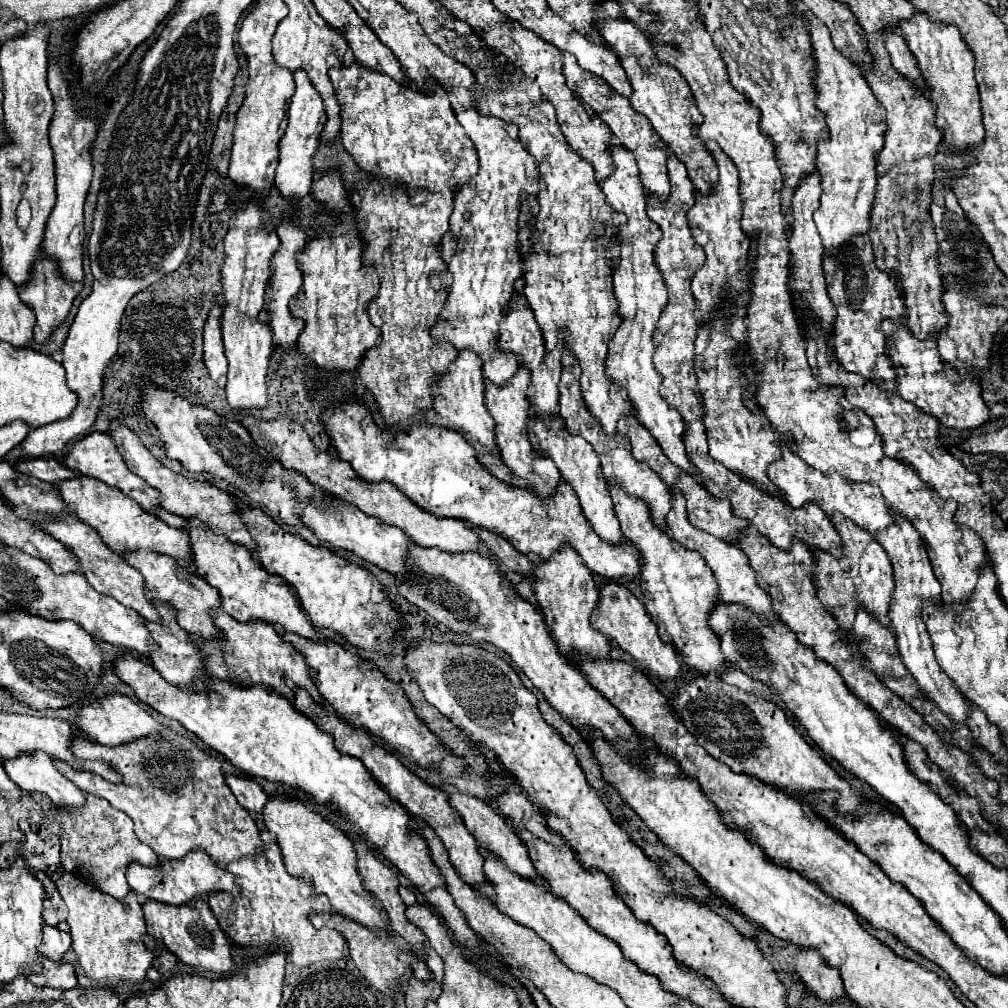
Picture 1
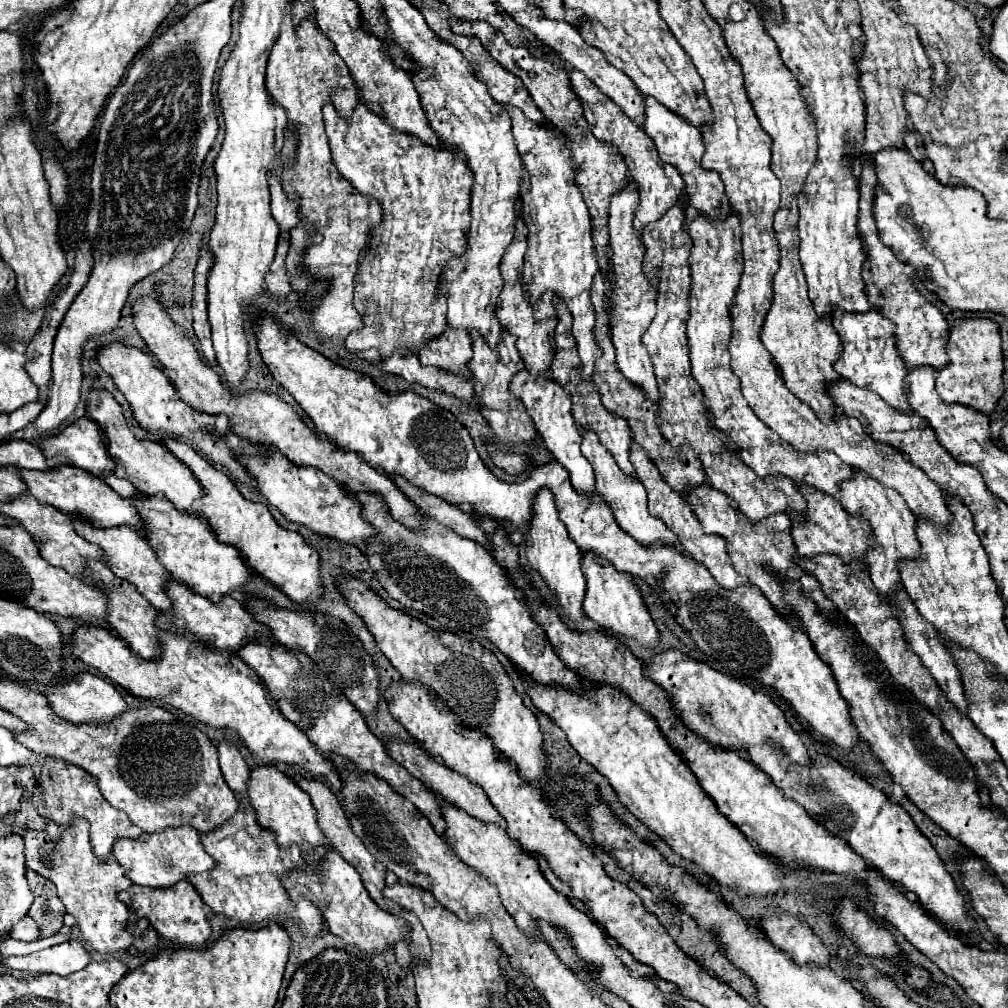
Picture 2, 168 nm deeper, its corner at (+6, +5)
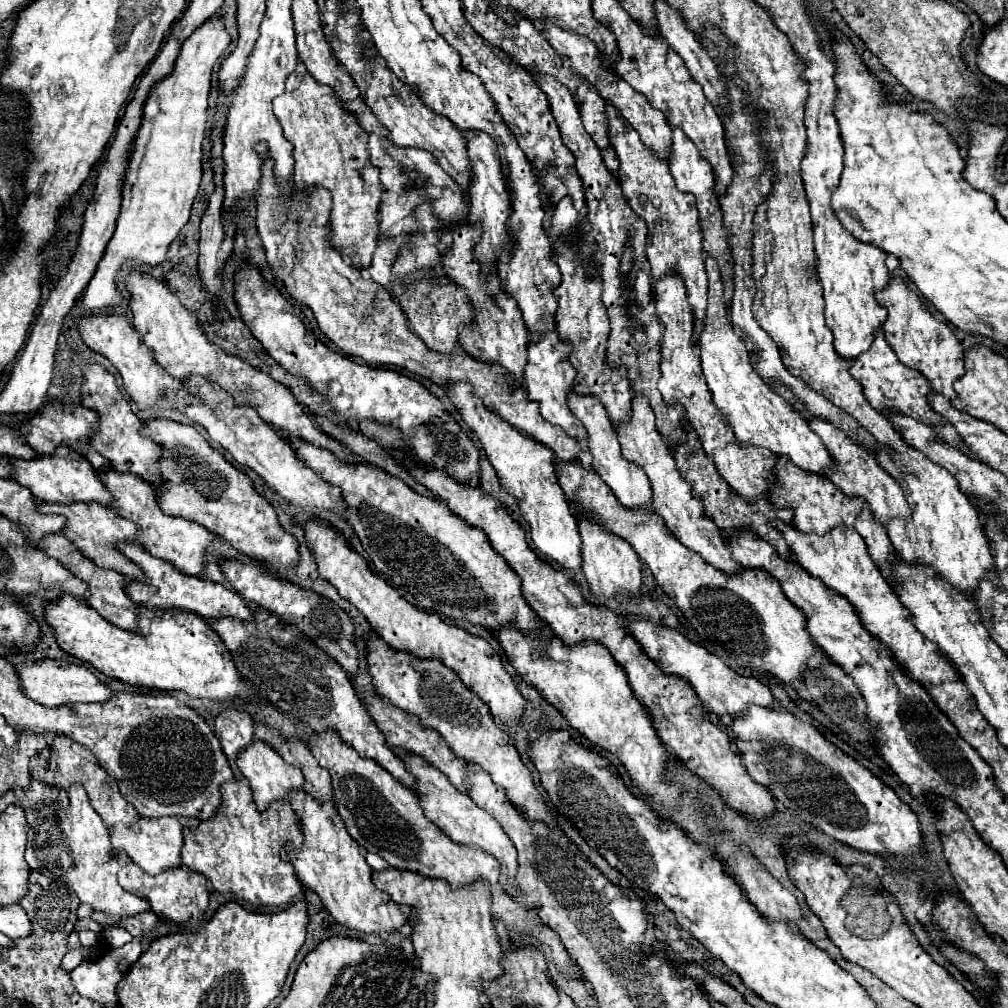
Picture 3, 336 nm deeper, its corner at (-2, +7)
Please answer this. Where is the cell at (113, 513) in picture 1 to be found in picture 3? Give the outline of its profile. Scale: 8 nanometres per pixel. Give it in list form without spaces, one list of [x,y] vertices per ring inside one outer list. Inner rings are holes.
[[[56,449],[52,457],[36,457],[36,461],[24,461],[24,459],[12,459],[14,473],[12,479],[18,479],[20,485],[28,487],[32,495],[44,503],[100,503],[104,507],[110,507],[112,495],[100,481],[96,469],[92,469],[90,461],[86,457],[80,457],[80,453],[72,453],[70,449]]]

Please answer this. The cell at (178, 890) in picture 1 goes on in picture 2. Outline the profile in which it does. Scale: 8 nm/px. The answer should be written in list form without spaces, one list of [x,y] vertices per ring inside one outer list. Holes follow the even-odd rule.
[[[166,827],[152,835],[142,833],[138,839],[118,839],[112,855],[124,869],[128,869],[128,879],[132,883],[146,887],[172,887],[190,873],[214,869],[214,861],[206,855],[200,843],[200,833],[194,827]]]

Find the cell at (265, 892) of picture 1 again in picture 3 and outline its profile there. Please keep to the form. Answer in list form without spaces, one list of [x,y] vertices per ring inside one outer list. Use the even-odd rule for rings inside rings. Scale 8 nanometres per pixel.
[[[236,779],[224,783],[222,805],[214,817],[202,821],[196,829],[184,829],[182,863],[204,875],[220,895],[230,895],[252,907],[286,907],[302,895],[294,867],[280,857],[284,845],[292,841],[296,827],[296,815],[290,805],[274,805],[260,813],[248,781]]]

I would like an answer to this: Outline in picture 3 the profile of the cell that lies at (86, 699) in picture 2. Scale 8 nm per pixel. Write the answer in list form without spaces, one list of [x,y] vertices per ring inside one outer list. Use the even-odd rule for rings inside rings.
[[[44,659],[40,663],[28,663],[16,667],[24,685],[24,693],[32,697],[36,703],[46,707],[60,707],[60,705],[74,705],[74,703],[104,703],[114,697],[112,689],[102,683],[88,667],[68,663],[62,659]]]

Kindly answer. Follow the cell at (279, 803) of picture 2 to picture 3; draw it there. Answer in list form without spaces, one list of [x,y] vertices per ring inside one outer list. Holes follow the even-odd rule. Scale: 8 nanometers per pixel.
[[[252,741],[252,745],[248,745],[248,749],[244,749],[244,753],[240,753],[238,757],[238,769],[242,771],[242,775],[250,781],[250,787],[254,791],[254,803],[258,807],[258,811],[268,809],[272,803],[276,801],[286,801],[288,799],[288,791],[300,789],[304,787],[304,777],[302,771],[298,767],[288,765],[268,743],[264,741]]]

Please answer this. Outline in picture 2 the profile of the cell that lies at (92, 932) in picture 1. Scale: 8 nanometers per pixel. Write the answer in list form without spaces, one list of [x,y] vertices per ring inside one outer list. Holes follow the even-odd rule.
[[[74,817],[74,823],[64,829],[64,835],[60,835],[58,841],[52,841],[44,831],[26,831],[22,835],[26,841],[26,869],[36,871],[56,885],[58,897],[66,905],[66,911],[78,919],[82,937],[98,953],[124,953],[148,927],[148,919],[138,917],[134,927],[130,927],[130,919],[134,915],[126,903],[116,899],[116,891],[128,889],[132,881],[126,877],[124,867],[120,867],[116,861],[100,861],[94,857],[88,829],[90,823],[86,819]]]

